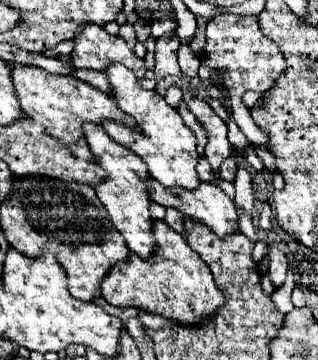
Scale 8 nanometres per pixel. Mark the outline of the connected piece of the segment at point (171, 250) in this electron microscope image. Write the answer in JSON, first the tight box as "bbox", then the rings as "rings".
{"bbox":[101,219,223,325],"rings":[[[153,219],[153,237],[155,249],[149,259],[129,253],[129,259],[109,269],[101,279],[101,297],[115,307],[139,307],[183,325],[211,317],[223,305],[223,293],[215,285],[207,263],[187,245],[181,233],[161,219]]]}

